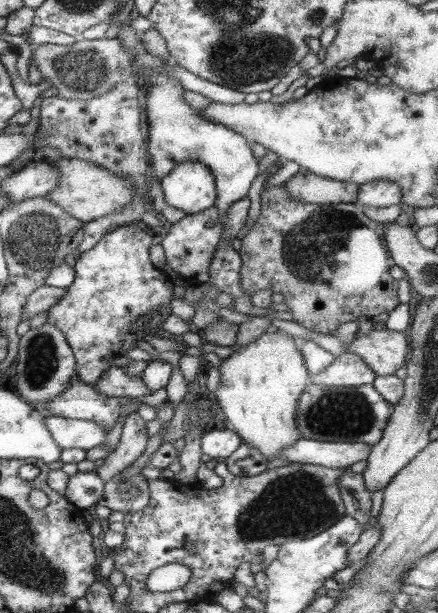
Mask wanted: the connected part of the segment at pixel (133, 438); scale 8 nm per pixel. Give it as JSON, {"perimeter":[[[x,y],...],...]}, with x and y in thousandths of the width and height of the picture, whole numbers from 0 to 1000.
{"perimeter":[[[313,670],[299,674],[285,685],[267,731],[237,747],[233,759],[219,762],[221,773],[237,786],[263,780],[326,741],[340,715],[333,688],[324,685]]]}

